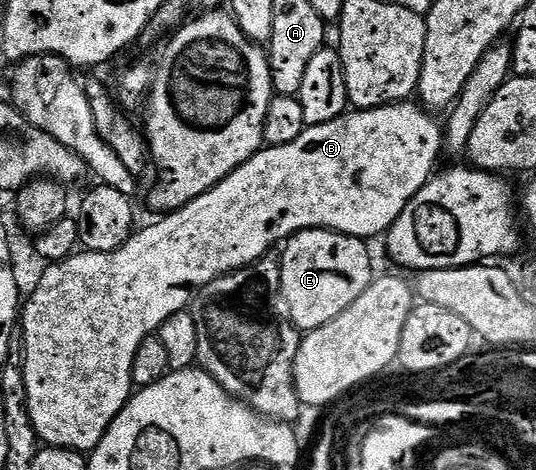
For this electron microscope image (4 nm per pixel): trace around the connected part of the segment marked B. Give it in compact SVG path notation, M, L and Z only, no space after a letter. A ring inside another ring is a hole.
M414 101L390 102L388 106L378 106L372 110L352 109L344 113L341 118L329 120L329 124L309 126L293 140L293 144L284 146L267 146L254 154L245 164L237 167L225 180L221 180L209 192L197 196L189 205L180 210L170 211L159 224L144 230L136 229L131 238L121 247L108 254L92 254L90 252L75 252L70 257L59 262L52 262L48 270L39 278L31 299L26 299L21 310L21 334L23 330L23 383L27 389L27 414L36 434L47 446L60 446L63 450L78 450L90 452L105 436L105 432L113 424L113 420L125 408L125 404L133 393L131 373L133 360L137 356L137 348L146 338L152 337L160 326L177 312L188 309L193 302L193 292L198 292L213 280L223 274L231 274L234 270L244 270L246 266L253 266L261 258L268 257L275 245L286 243L287 239L303 230L335 230L339 234L348 234L354 238L372 240L386 235L391 225L401 216L405 204L417 196L417 192L436 173L435 161L439 153L445 150L445 130L442 125L435 123L436 115L428 112L422 105Z

